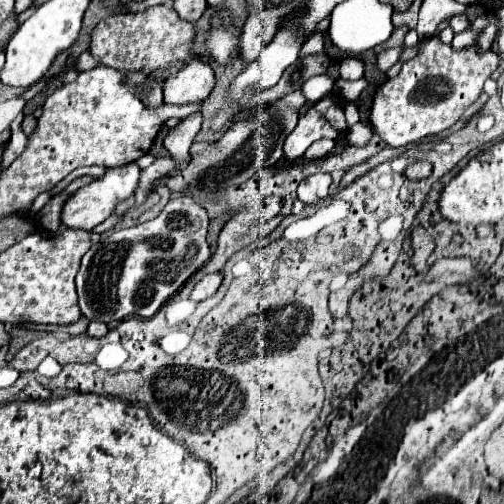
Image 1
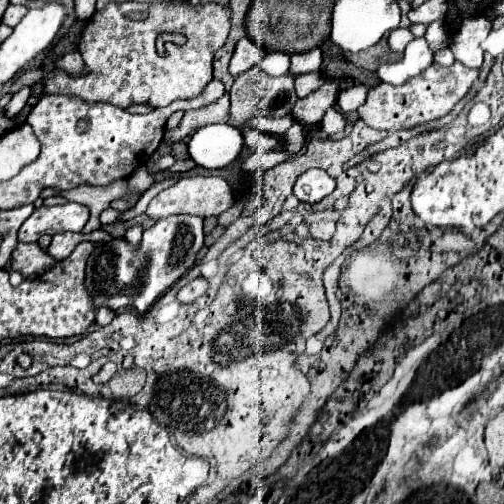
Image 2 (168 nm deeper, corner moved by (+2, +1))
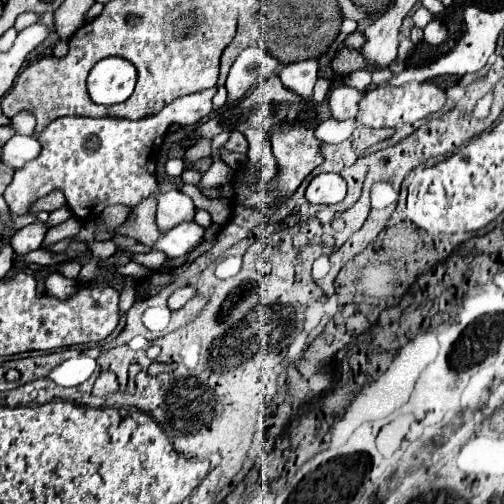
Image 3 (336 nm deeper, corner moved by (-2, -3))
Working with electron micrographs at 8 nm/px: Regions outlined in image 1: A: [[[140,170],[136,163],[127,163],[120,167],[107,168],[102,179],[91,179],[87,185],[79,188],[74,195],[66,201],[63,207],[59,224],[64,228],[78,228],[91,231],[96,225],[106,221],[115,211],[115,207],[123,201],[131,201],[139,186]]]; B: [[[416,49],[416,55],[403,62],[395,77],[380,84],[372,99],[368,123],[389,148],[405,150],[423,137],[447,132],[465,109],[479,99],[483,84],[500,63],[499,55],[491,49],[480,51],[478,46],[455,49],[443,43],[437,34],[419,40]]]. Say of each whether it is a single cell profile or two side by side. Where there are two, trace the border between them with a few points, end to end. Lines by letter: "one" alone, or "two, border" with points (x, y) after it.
A: one
B: one

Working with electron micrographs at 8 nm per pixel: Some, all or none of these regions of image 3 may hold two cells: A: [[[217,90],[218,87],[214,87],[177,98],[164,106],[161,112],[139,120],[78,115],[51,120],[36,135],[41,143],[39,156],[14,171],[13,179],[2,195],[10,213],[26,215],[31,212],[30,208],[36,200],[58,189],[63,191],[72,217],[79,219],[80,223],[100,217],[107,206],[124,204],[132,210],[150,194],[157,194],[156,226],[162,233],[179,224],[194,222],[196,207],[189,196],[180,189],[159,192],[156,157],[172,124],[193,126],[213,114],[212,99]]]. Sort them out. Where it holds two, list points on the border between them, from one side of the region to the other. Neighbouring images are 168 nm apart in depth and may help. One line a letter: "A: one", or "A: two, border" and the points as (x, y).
A: one

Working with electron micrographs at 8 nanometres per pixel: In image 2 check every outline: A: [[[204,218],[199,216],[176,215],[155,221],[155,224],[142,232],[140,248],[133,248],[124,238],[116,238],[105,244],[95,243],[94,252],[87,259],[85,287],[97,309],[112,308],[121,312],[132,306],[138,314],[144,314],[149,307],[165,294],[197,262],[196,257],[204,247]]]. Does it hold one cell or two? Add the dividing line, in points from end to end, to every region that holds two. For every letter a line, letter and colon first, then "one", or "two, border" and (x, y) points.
A: one

